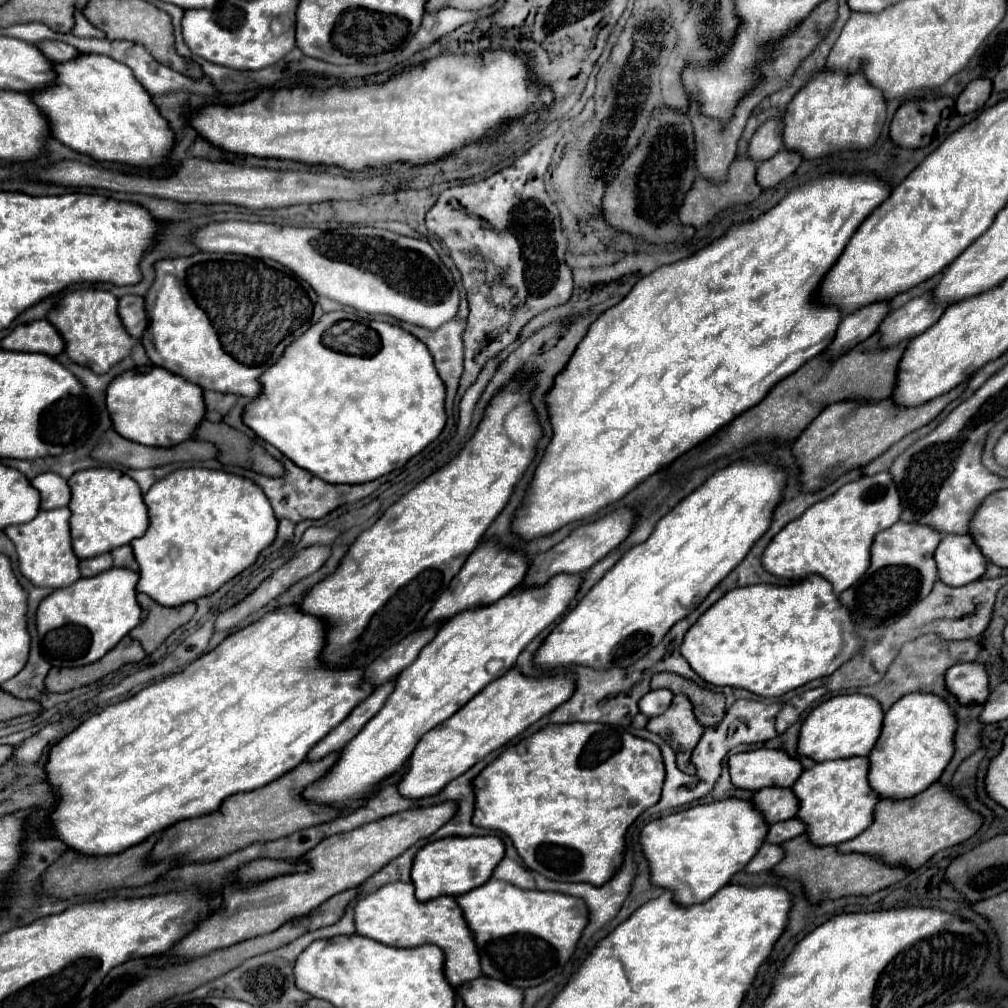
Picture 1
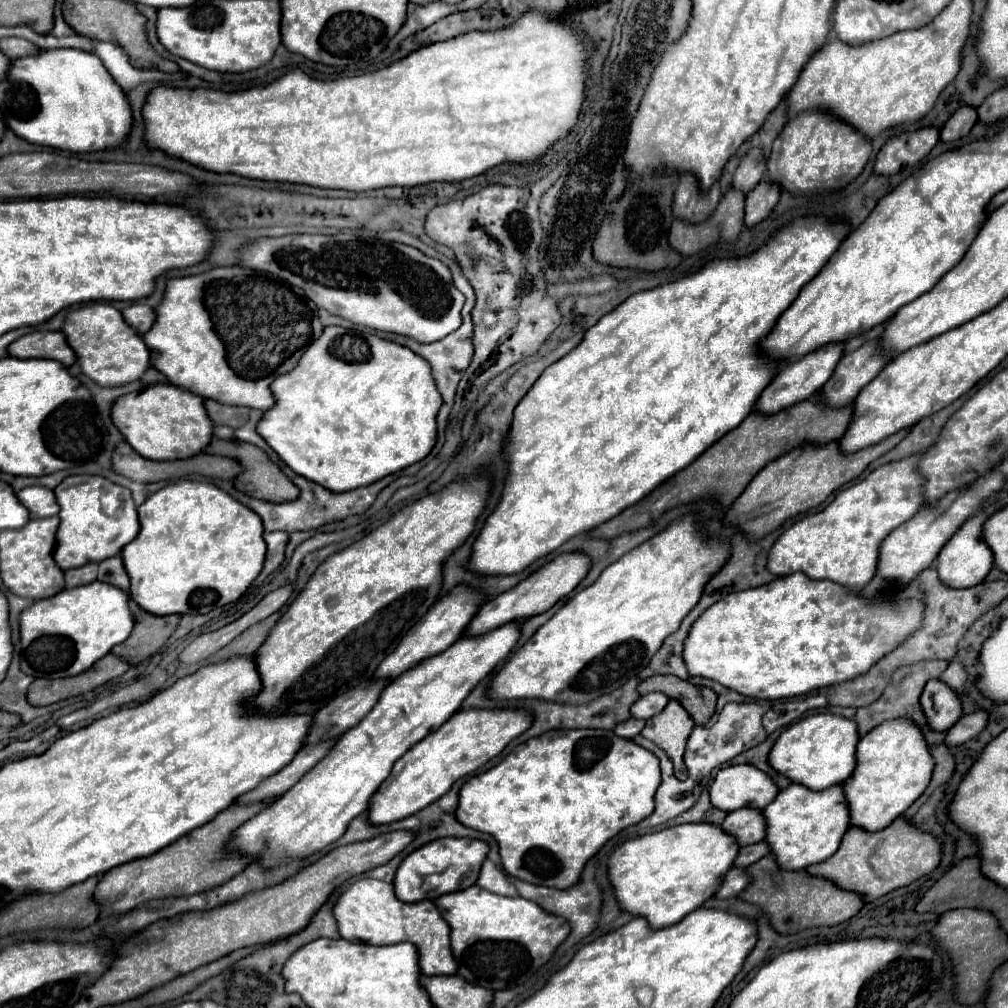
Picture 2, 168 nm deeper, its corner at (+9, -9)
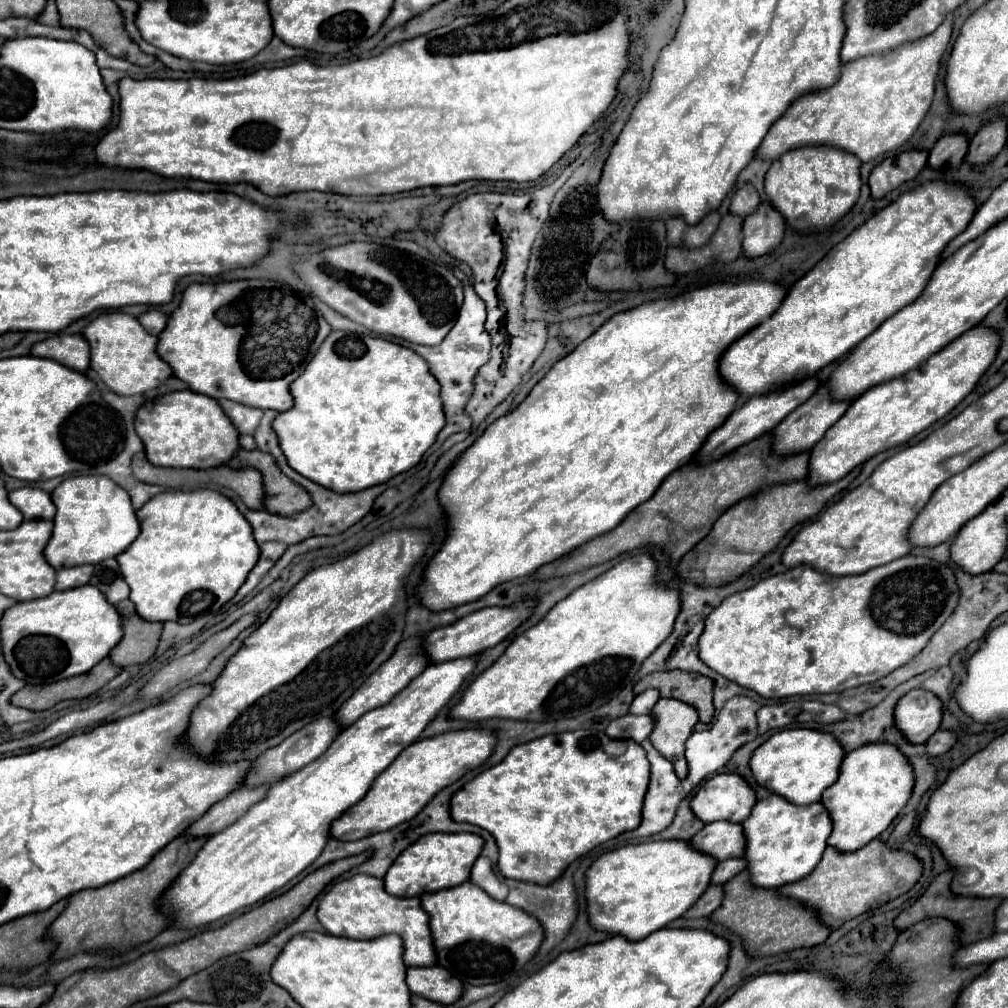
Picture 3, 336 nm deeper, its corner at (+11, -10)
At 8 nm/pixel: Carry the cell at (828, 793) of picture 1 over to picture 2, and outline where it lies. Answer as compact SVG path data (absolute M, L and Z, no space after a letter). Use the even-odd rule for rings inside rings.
M792 783L782 789L768 807L764 807L764 817L768 825L766 843L772 847L776 861L788 869L806 869L832 857L850 829L850 811L840 783L822 791Z

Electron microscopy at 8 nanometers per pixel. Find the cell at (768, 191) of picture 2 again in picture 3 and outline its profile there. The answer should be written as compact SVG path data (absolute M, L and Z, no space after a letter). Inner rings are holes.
M760 204L758 212L744 218L742 250L746 258L758 258L772 252L784 238L784 218L768 204Z

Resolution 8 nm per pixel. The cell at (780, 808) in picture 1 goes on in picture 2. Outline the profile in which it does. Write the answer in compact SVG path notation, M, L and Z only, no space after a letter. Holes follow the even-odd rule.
M744 807L728 813L722 829L738 839L740 845L752 845L766 839L766 819L760 809Z

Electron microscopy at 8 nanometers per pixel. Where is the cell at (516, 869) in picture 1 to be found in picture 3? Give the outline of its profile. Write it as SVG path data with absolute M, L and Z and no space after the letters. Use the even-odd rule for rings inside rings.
M478 856L478 860L474 862L472 872L470 872L470 880L476 886L480 886L482 890L486 890L498 902L504 902L508 896L508 886L494 874L492 862L484 856Z

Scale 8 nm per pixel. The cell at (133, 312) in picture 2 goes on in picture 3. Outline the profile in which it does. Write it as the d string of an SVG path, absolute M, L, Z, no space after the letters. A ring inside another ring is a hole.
M150 310L150 312L142 314L138 320L144 324L144 328L150 334L160 334L168 324L168 316L164 312L160 312L160 310Z

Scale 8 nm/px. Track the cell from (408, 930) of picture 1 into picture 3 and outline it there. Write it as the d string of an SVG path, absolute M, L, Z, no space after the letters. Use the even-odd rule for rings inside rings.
M356 874L344 878L328 890L316 912L320 924L332 936L344 936L354 940L370 940L382 934L398 934L404 942L404 964L406 966L434 966L436 954L430 938L428 914L422 910L418 898L398 898L384 890L384 882L376 876Z

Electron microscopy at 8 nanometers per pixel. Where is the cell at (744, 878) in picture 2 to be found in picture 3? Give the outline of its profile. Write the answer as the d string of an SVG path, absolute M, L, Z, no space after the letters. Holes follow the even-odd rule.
M708 886L708 890L696 900L696 904L684 914L684 918L710 916L710 912L714 912L714 908L718 908L720 902L722 902L722 886Z

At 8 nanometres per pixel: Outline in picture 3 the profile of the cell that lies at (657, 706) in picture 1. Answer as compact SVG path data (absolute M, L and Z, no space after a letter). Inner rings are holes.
M650 688L650 690L644 690L642 694L638 694L630 706L630 712L632 714L650 714L654 704L660 700L660 692Z

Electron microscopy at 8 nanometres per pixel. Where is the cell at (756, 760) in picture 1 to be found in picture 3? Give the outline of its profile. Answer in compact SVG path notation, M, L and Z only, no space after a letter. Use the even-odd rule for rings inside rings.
M716 774L690 800L690 810L704 824L728 820L742 824L756 804L754 790L738 774Z

